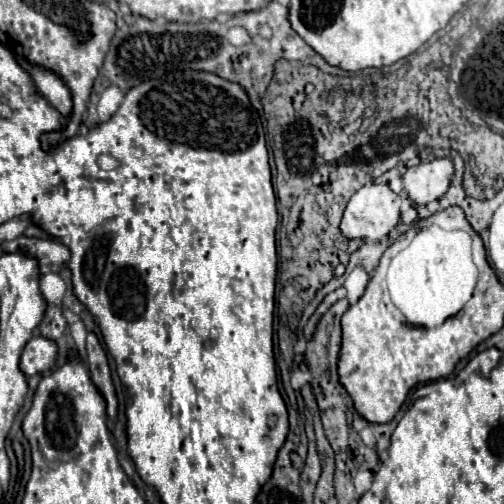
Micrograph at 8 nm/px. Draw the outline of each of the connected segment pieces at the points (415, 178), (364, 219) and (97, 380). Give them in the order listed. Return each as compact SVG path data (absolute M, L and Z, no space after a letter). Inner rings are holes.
M434 158L412 166L404 174L404 186L414 204L428 204L438 200L452 184L454 162L452 158Z
M374 182L366 184L350 198L350 202L344 210L340 230L348 240L352 240L352 238L382 240L388 236L388 232L400 220L400 204L402 204L402 196L396 194L388 184L374 184Z
M88 332L88 338L86 338L86 366L88 366L88 372L90 372L90 378L92 378L94 386L100 390L100 394L106 400L108 416L116 418L118 400L116 400L112 378L110 378L106 352L102 350L102 346L100 346L100 342L98 342L94 332Z

